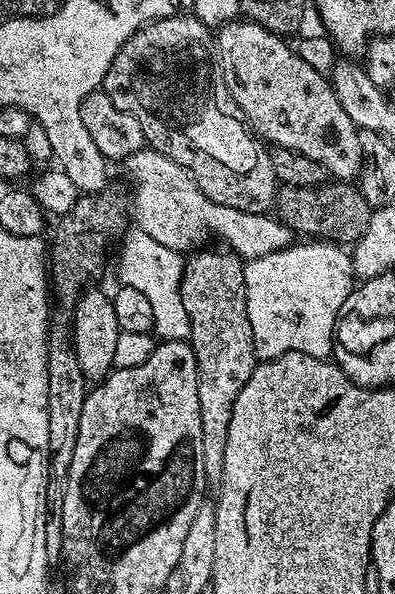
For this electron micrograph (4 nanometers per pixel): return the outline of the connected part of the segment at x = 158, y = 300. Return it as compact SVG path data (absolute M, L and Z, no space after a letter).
M134 229L133 231L130 231L126 238L122 241L123 248L121 250L121 256L119 258L119 276L120 276L120 283L122 285L129 285L132 286L135 290L141 290L143 295L149 298L149 300L152 303L153 307L153 318L154 318L154 326L153 330L155 334L159 334L159 338L163 340L187 340L190 337L191 334L191 327L189 326L189 316L187 314L187 311L185 310L185 304L183 300L183 295L180 293L180 282L183 281L183 266L184 266L184 259L182 258L182 255L180 253L177 253L173 250L169 250L167 246L162 246L161 242L154 241L153 238L149 236L149 234L145 234L144 231L137 229Z

